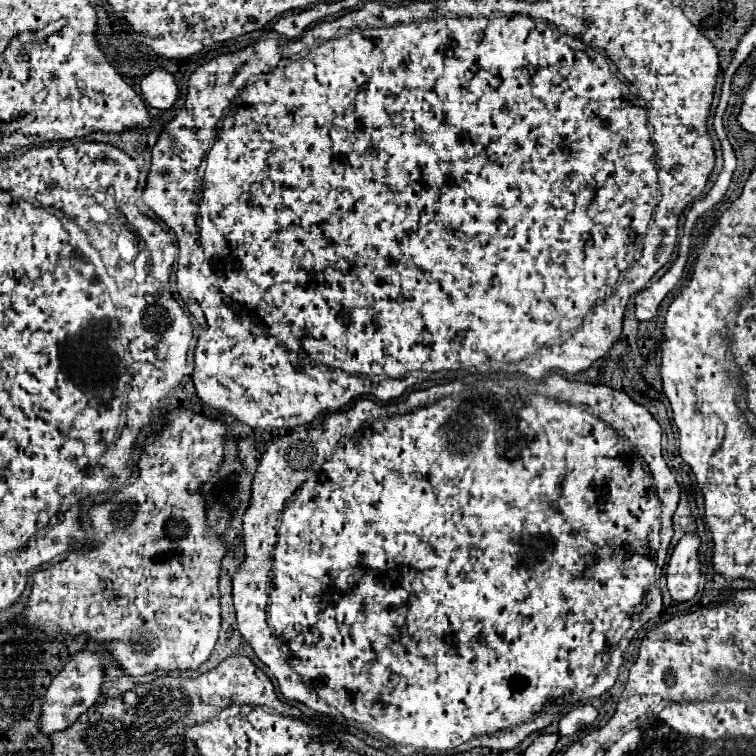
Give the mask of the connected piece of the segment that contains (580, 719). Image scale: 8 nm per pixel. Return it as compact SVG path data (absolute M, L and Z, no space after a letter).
M582 704L582 706L576 706L572 712L568 712L562 720L560 720L560 736L570 736L574 734L578 728L582 726L588 726L596 720L598 716L598 710L590 704Z

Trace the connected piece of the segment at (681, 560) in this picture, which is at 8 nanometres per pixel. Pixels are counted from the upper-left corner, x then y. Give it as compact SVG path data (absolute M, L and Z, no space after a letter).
M696 532L684 534L674 546L668 562L668 592L676 602L688 602L696 596L700 584L700 536Z

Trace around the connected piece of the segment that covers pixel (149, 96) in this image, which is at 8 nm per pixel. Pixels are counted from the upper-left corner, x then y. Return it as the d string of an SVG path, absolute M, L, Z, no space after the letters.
M154 70L150 72L142 82L142 100L152 106L152 108L160 108L166 110L174 104L176 96L178 96L178 88L176 82L172 78L170 72L166 70Z

